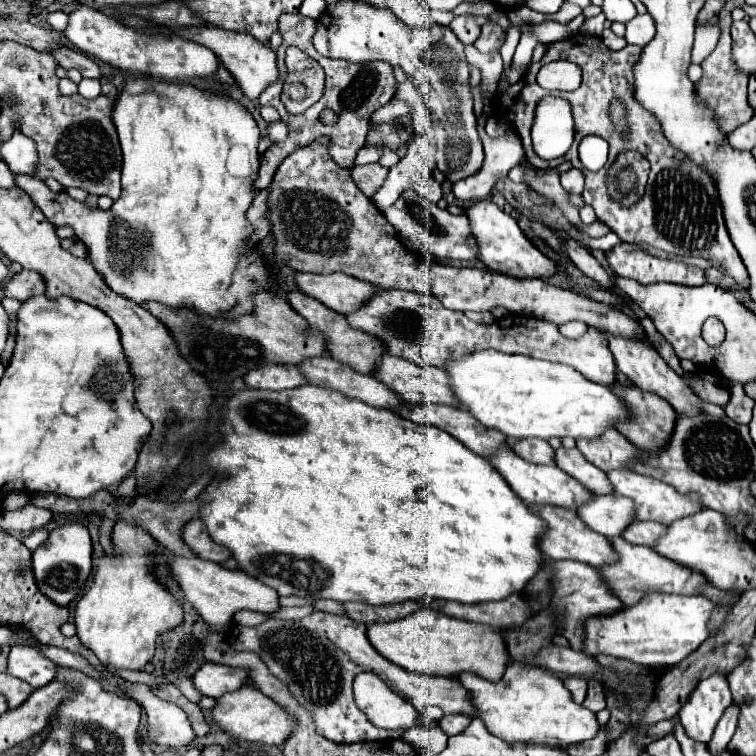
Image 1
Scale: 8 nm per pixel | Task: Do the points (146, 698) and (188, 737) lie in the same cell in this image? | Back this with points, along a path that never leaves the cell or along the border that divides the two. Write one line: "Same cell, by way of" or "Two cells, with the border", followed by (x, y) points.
Same cell, by way of (166, 715)

